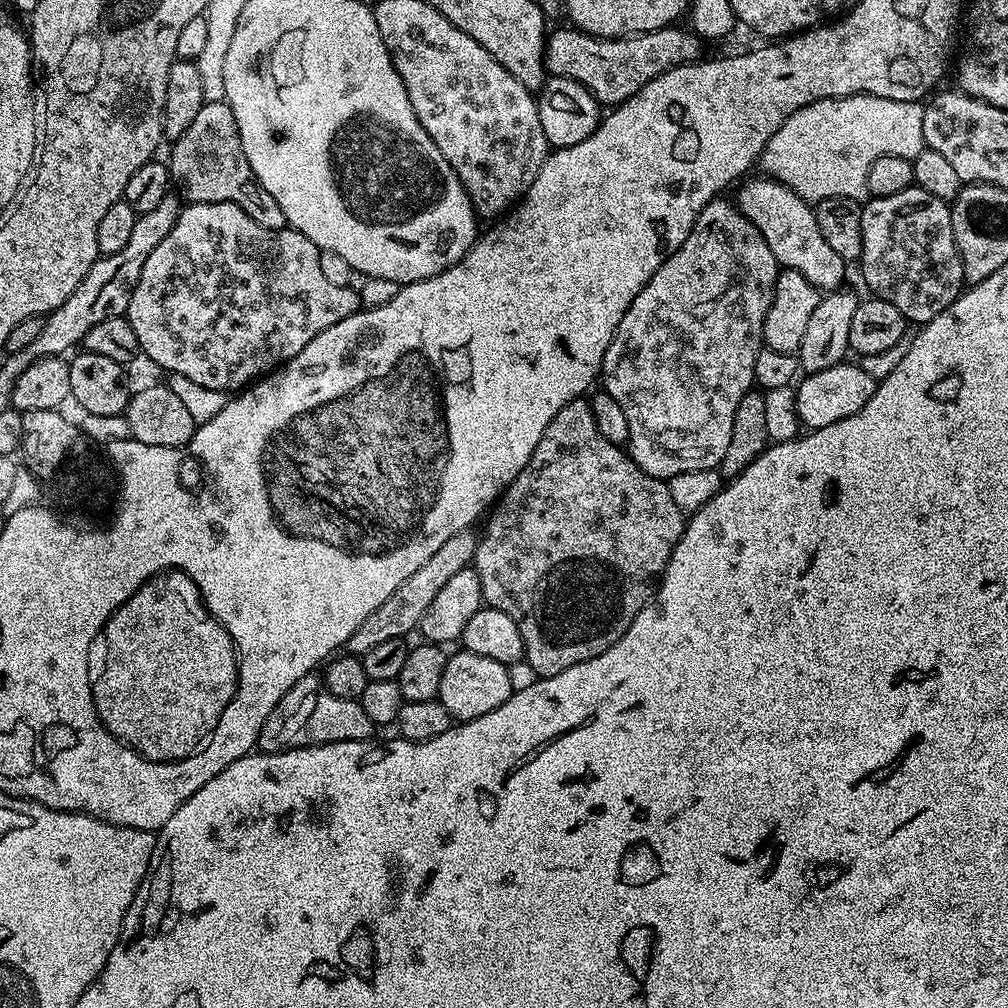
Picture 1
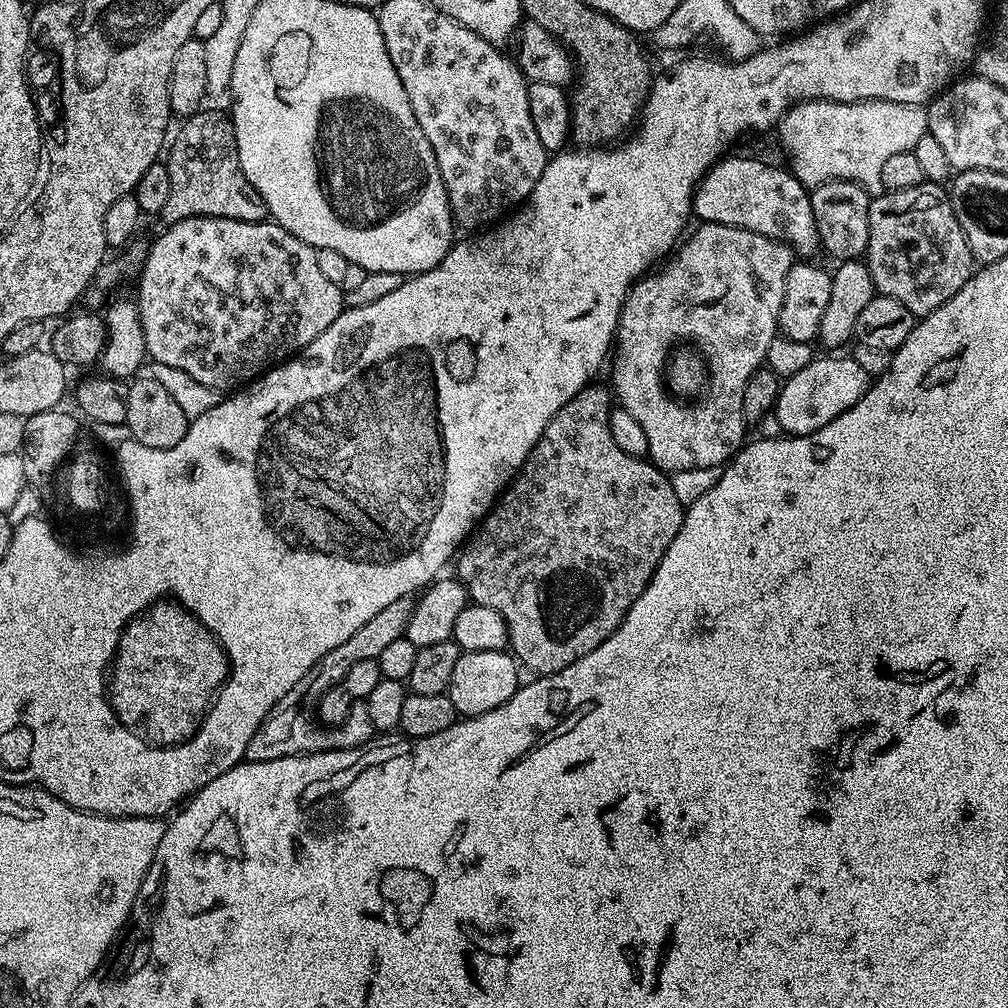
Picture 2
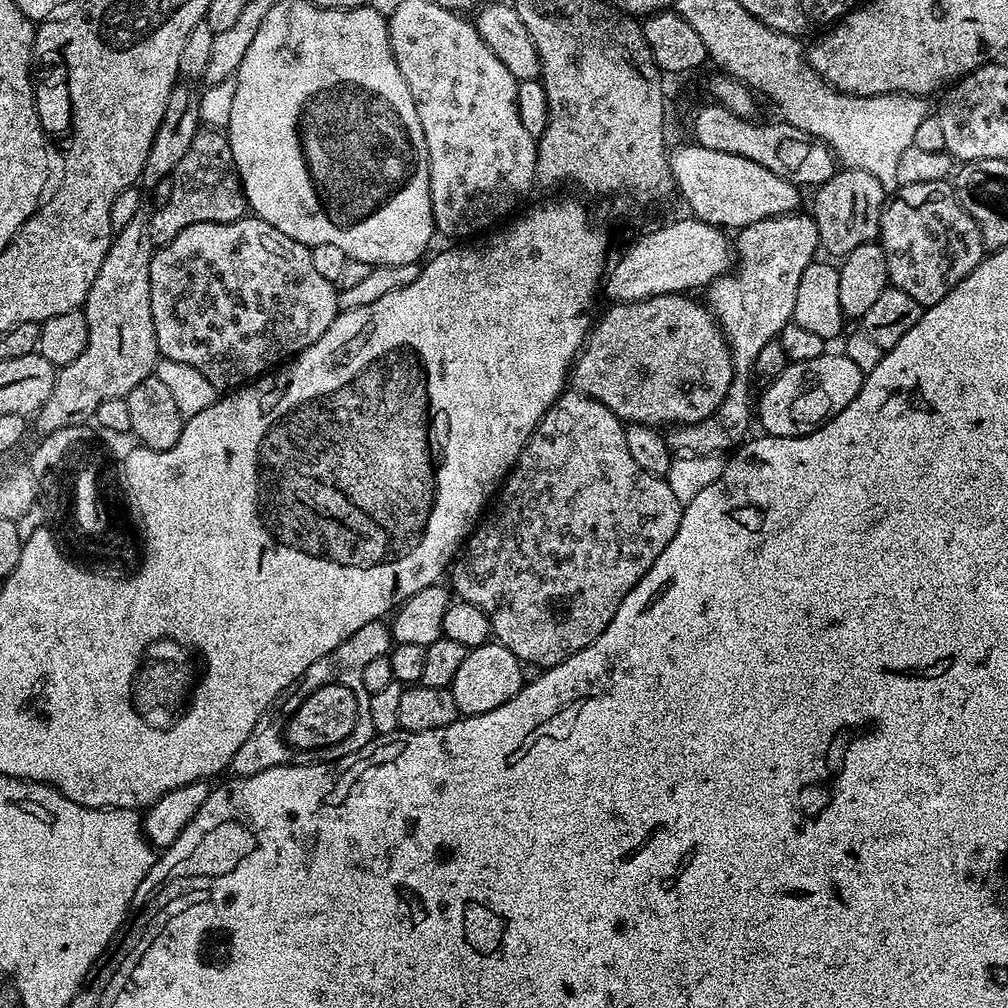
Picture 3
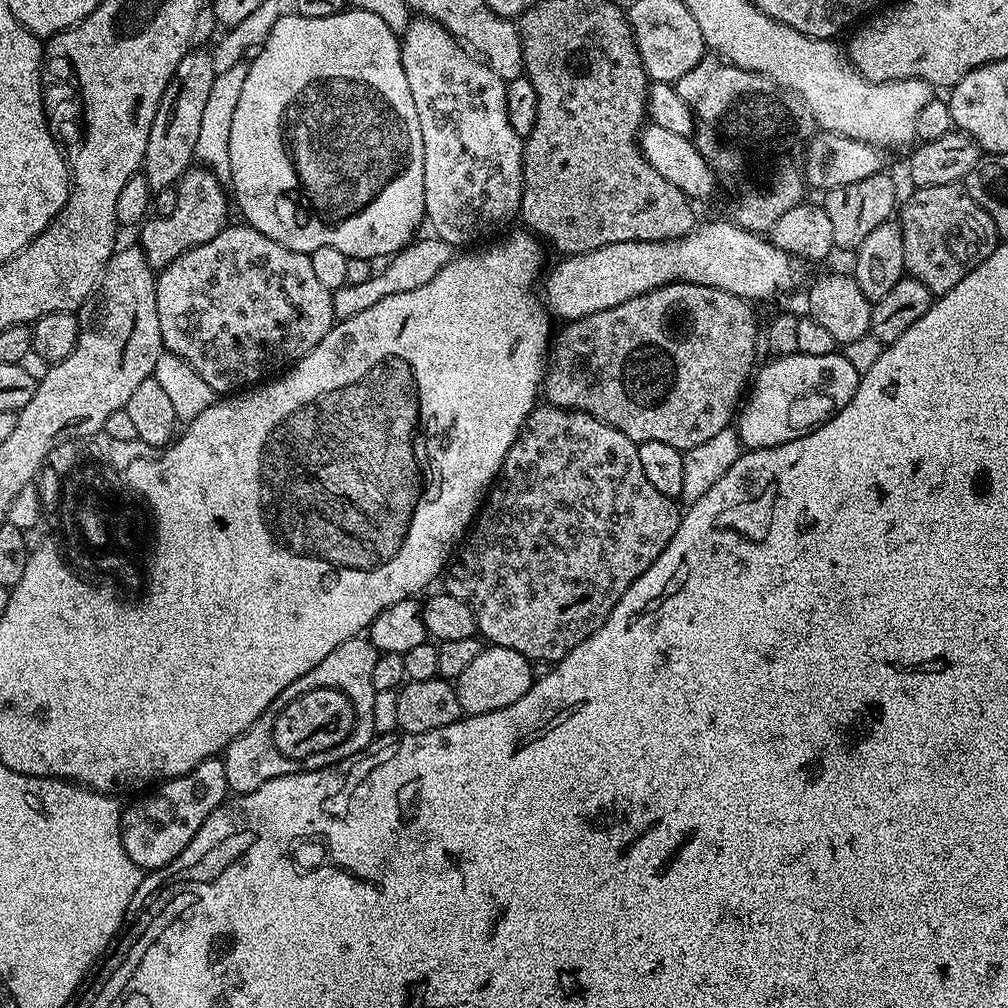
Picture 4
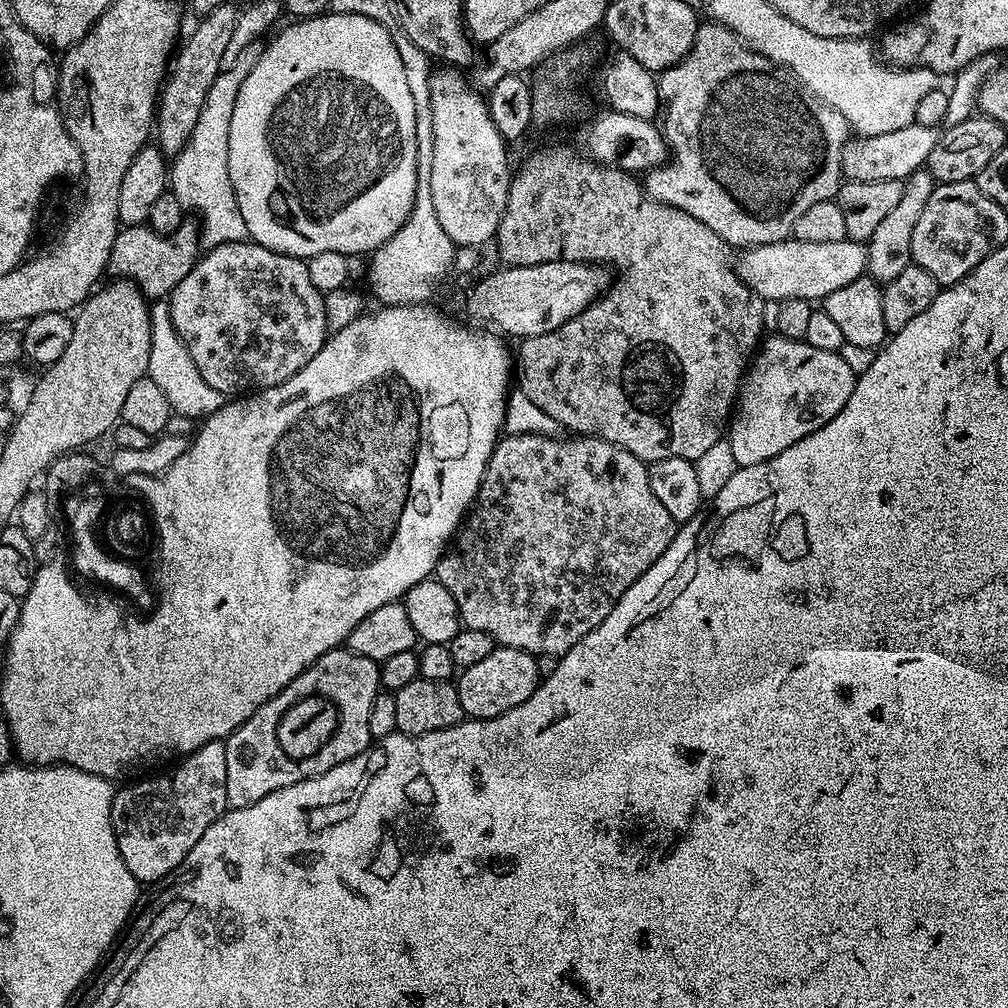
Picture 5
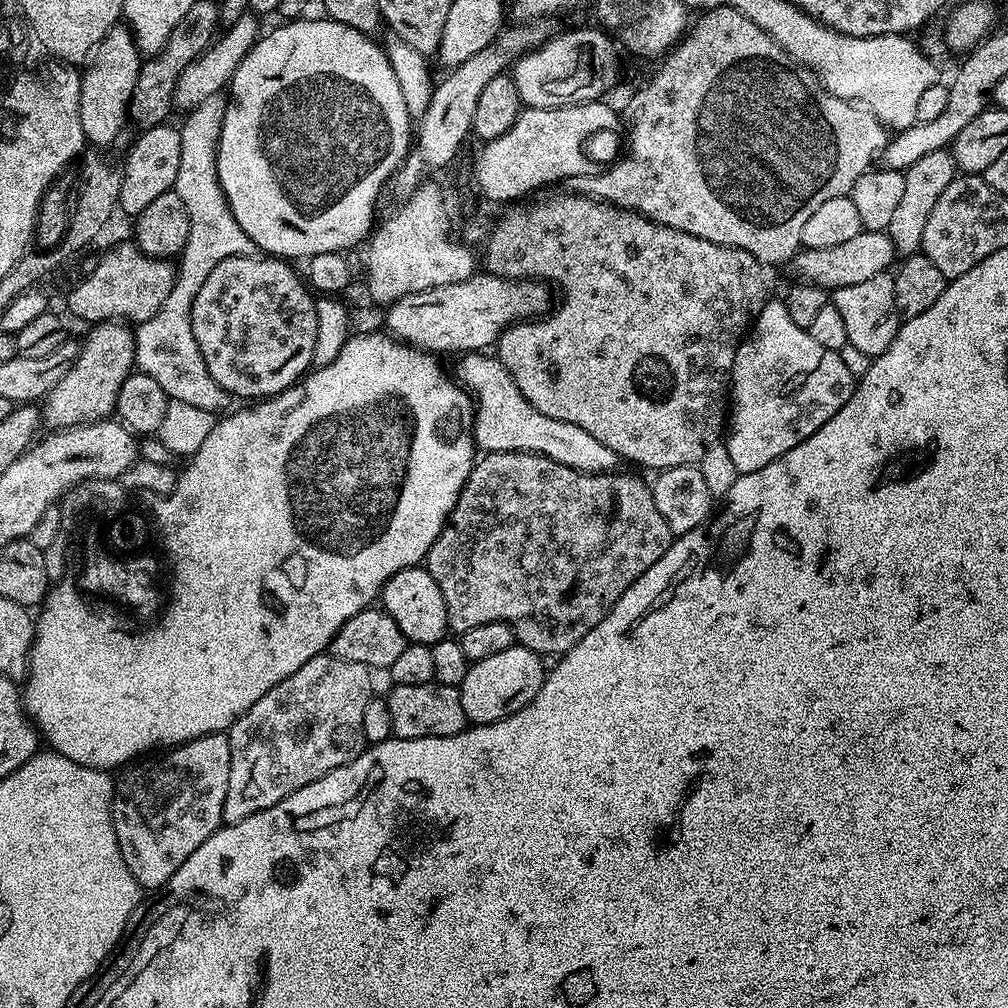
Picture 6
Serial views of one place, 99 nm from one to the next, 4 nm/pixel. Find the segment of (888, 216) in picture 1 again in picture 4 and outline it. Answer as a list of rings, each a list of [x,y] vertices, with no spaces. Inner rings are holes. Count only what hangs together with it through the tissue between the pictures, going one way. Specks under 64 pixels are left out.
[[[960,184],[912,190],[899,205],[898,223],[902,230],[905,273],[922,282],[936,298],[958,286],[958,282],[978,267],[998,243],[994,218],[990,218]]]

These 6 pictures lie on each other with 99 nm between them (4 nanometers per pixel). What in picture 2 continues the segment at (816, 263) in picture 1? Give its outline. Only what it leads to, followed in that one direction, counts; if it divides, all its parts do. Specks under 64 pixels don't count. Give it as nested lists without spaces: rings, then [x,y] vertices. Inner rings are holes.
[[[732,156],[718,161],[696,185],[696,195],[692,198],[695,215],[704,222],[729,224],[735,228],[745,228],[762,234],[766,238],[780,240],[787,244],[800,258],[812,258],[820,248],[820,235],[814,222],[812,197],[809,189],[787,167],[767,164],[764,160],[751,160],[748,156]]]

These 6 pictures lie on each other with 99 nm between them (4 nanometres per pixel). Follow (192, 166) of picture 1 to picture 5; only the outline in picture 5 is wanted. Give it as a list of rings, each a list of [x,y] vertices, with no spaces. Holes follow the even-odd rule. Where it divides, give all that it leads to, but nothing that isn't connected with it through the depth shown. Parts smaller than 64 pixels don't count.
[[[185,219],[178,230],[168,236],[158,234],[143,224],[133,224],[117,231],[107,271],[113,272],[113,277],[131,280],[145,298],[167,298],[172,295],[174,286],[178,286],[178,282],[190,274],[201,255],[200,229],[195,219]]]

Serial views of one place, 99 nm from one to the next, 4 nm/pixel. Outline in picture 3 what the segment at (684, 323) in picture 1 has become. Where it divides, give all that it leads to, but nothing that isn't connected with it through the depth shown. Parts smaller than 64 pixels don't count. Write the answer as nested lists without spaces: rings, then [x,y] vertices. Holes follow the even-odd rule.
[[[789,214],[786,216],[768,216],[762,222],[754,222],[749,228],[739,229],[734,236],[735,267],[728,275],[720,276],[712,284],[707,285],[707,303],[713,316],[724,331],[728,340],[728,349],[732,351],[732,381],[730,390],[718,406],[718,410],[710,418],[697,424],[676,426],[667,433],[666,441],[676,456],[701,456],[702,454],[728,454],[745,443],[749,435],[748,427],[754,424],[754,396],[748,393],[748,379],[753,379],[758,353],[766,342],[779,337],[782,326],[792,323],[794,314],[794,298],[798,294],[798,281],[802,279],[802,270],[817,259],[816,252],[821,251],[818,238],[818,226],[811,215]]]

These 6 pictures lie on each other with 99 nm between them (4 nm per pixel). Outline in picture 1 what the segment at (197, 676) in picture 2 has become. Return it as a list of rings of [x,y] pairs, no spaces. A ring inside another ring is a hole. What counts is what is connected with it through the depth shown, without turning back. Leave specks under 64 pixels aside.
[[[165,570],[156,576],[151,576],[147,584],[140,587],[106,621],[99,636],[92,643],[92,649],[88,655],[88,677],[92,683],[92,701],[97,714],[100,715],[101,722],[104,723],[105,730],[124,741],[139,756],[165,764],[171,760],[184,760],[187,756],[193,756],[211,736],[213,730],[218,726],[218,718],[222,718],[222,710],[226,710],[226,706],[236,696],[236,684],[240,681],[240,665],[236,654],[236,643],[232,641],[228,631],[209,614],[208,607],[204,604],[204,598],[200,595],[198,586],[192,581],[192,577],[186,572]]]

